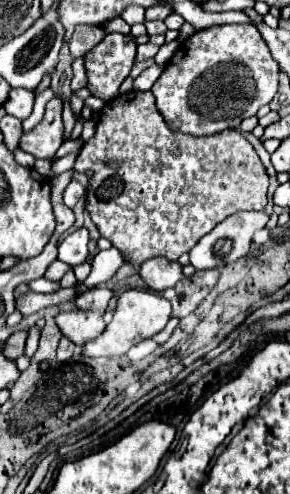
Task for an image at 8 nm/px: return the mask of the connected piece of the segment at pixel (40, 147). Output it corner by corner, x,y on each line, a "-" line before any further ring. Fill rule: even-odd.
55,96
45,106
43,120
31,130
25,132
19,140
19,148
23,152
33,154
35,158
51,160
57,148
63,144
63,120
61,120
61,100

